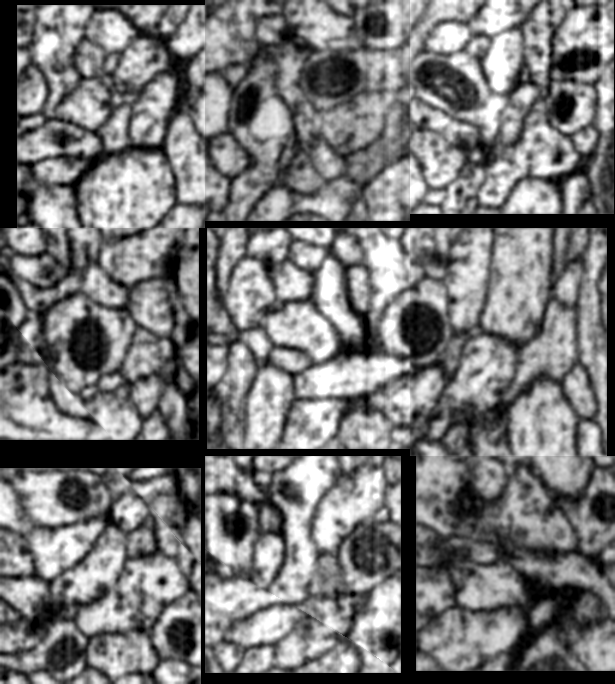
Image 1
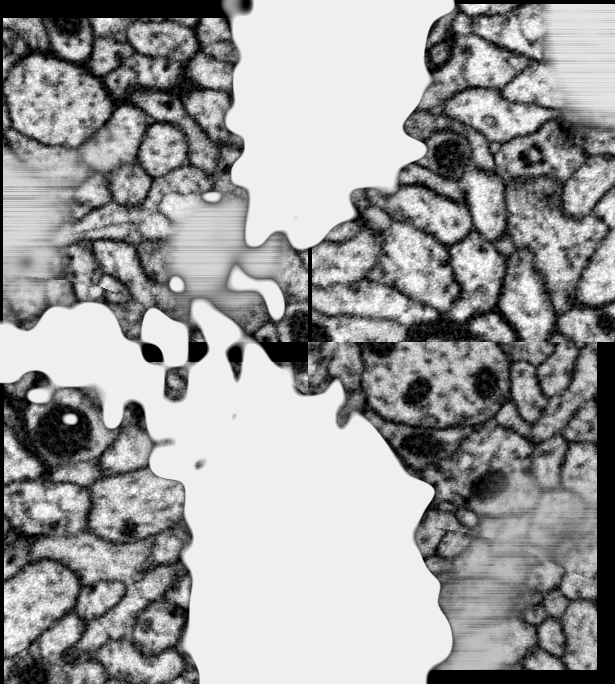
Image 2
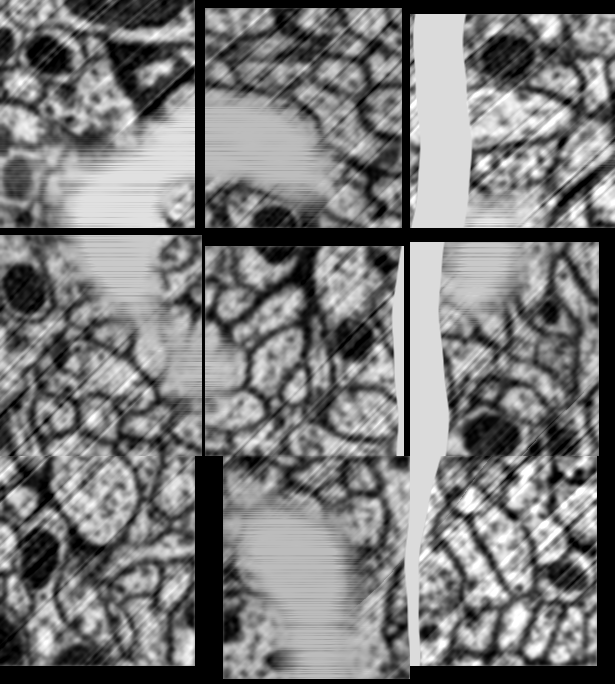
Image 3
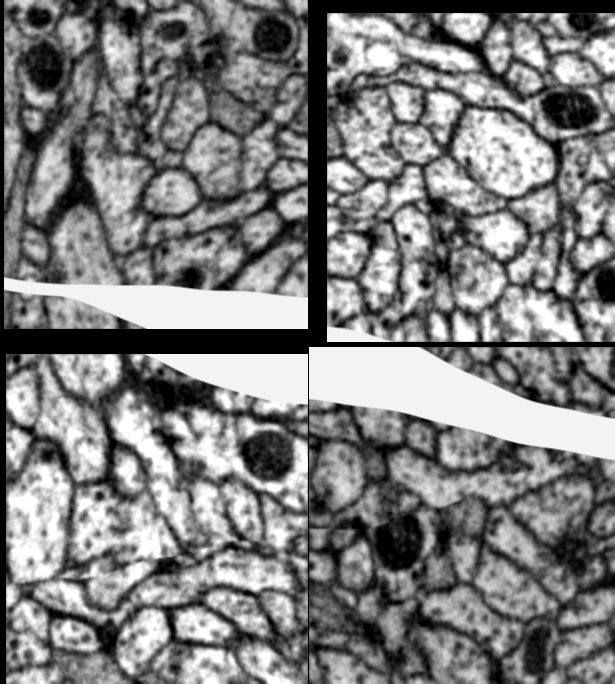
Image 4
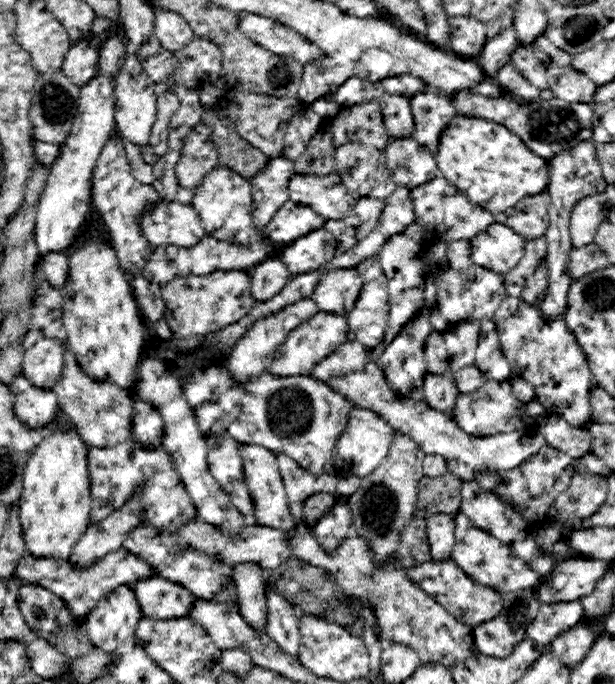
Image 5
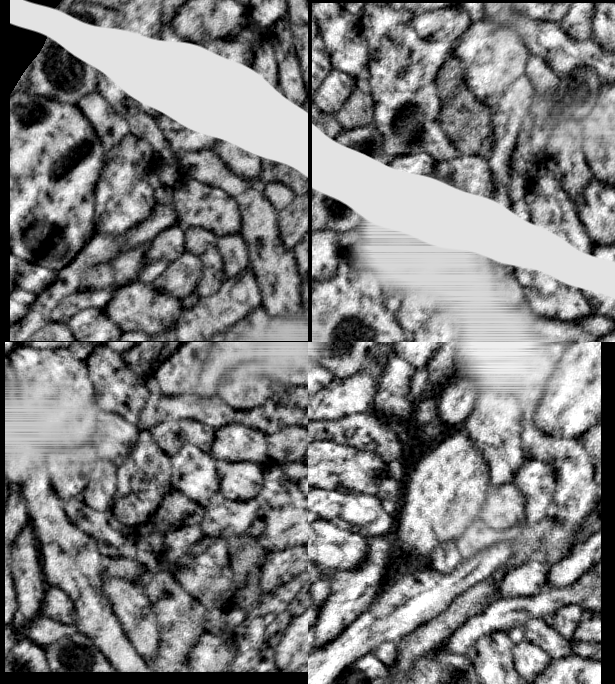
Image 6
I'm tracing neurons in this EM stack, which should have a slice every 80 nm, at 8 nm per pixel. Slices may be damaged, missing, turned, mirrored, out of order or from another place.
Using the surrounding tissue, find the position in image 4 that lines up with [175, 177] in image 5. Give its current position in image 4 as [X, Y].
[162, 141]

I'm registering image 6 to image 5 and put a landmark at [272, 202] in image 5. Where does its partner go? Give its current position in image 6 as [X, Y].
[240, 501]

